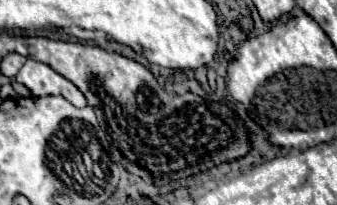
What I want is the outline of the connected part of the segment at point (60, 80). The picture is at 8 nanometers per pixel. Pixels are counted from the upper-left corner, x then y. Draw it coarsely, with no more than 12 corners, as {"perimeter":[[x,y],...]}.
{"perimeter":[[35,59],[17,73],[33,97],[63,95],[75,107],[83,93]]}

